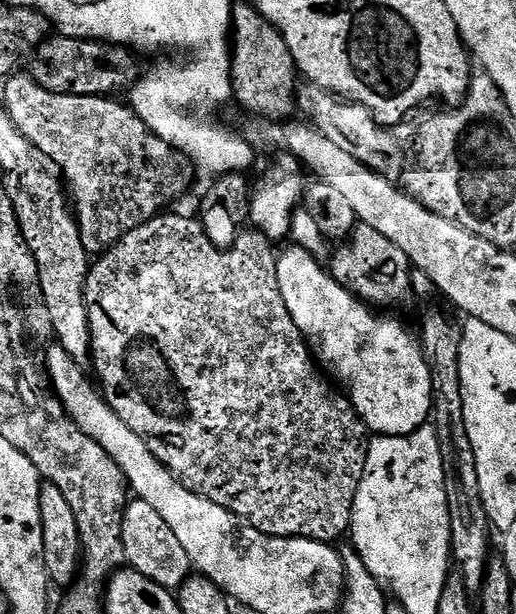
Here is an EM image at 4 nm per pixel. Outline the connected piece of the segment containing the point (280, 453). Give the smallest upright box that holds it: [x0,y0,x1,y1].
[86,214,368,542]

